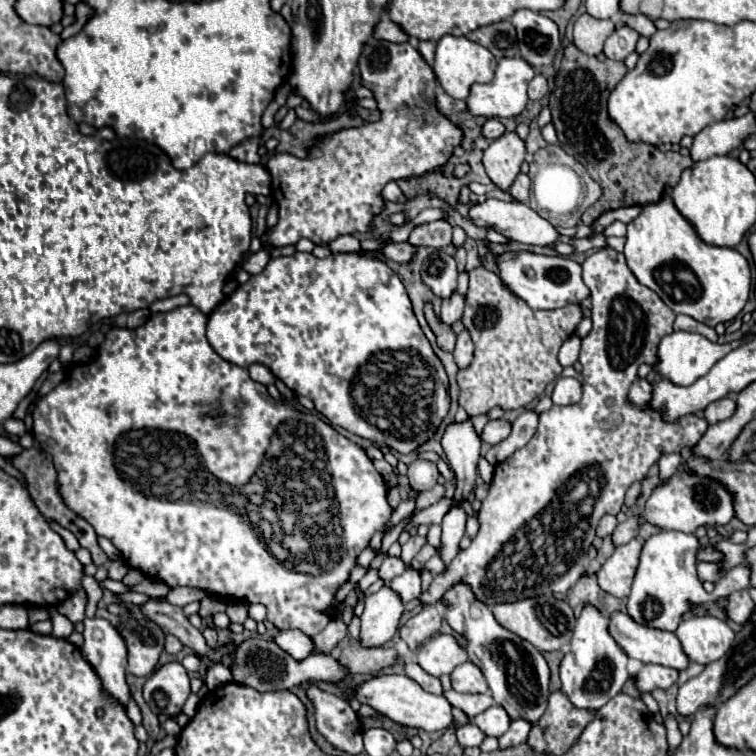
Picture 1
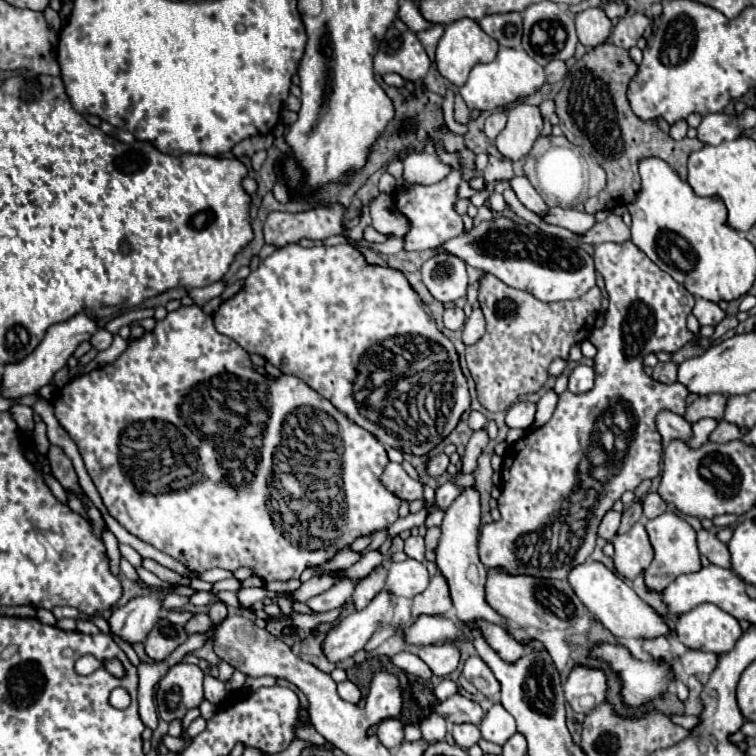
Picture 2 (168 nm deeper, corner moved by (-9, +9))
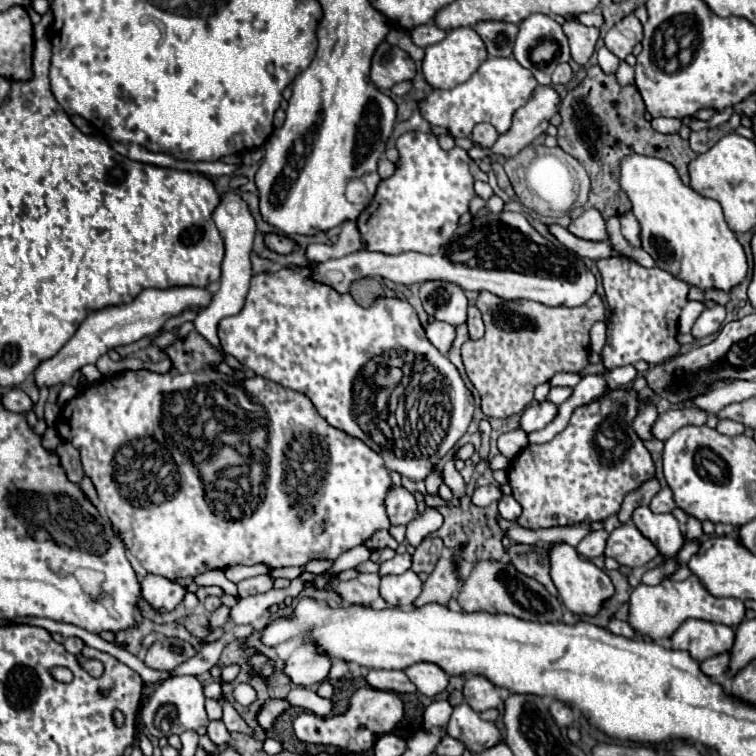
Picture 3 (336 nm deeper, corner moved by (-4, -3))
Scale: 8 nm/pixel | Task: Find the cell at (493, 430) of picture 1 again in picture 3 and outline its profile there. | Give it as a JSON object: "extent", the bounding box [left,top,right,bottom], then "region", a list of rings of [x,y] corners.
{"extent":[519,402,557,434],"region":[[[541,402],[541,404],[535,404],[535,406],[527,406],[521,412],[519,428],[527,434],[533,432],[533,430],[541,430],[553,420],[555,414],[557,414],[557,406],[551,404],[551,402]]]}

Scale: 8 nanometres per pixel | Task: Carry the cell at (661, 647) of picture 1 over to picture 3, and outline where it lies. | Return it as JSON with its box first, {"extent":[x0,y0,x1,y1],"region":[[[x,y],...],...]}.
{"extent":[549,544,615,616],"region":[[[553,544],[549,548],[551,558],[551,578],[559,590],[559,598],[563,600],[565,608],[577,616],[597,616],[603,608],[603,602],[615,596],[615,586],[611,578],[597,568],[589,560],[581,560],[577,550],[569,544]]]}

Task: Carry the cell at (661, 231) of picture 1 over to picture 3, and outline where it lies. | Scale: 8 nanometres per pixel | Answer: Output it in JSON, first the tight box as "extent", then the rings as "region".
{"extent":[621,156,747,292],"region":[[[627,156],[621,162],[621,188],[627,192],[633,208],[631,212],[641,224],[641,248],[655,260],[655,266],[677,276],[677,280],[685,280],[689,286],[697,286],[701,292],[707,290],[725,290],[731,292],[737,284],[741,284],[747,276],[747,256],[743,246],[737,242],[735,234],[729,230],[721,204],[711,198],[699,196],[693,188],[685,186],[677,176],[677,170],[659,158],[647,156]]]}

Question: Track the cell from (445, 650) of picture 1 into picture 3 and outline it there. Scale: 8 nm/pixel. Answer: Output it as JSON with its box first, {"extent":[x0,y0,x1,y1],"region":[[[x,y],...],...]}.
{"extent":[405,662,449,696],"region":[[[431,662],[413,664],[405,670],[405,674],[417,686],[417,690],[425,696],[435,696],[435,694],[443,692],[449,684],[447,672],[443,668],[439,668],[437,664],[431,664]]]}

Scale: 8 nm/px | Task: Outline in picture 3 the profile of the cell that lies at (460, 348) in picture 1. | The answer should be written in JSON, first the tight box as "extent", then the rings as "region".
{"extent":[467,306,483,340],"region":[[[469,306],[469,316],[467,316],[467,328],[469,328],[469,338],[479,340],[483,336],[483,320],[481,312],[475,306]]]}

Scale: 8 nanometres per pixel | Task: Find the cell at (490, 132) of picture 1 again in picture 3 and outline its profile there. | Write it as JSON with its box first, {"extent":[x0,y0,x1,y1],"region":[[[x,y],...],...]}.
{"extent":[471,124,499,148],"region":[[[477,124],[471,134],[473,142],[481,148],[489,148],[497,140],[497,136],[499,136],[499,132],[491,124]]]}

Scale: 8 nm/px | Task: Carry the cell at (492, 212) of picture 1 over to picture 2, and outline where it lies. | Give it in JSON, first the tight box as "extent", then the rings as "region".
{"extent":[542,208,596,234],"region":[[[550,208],[550,216],[542,216],[546,222],[568,228],[574,234],[586,234],[594,224],[596,216],[590,212],[580,212],[576,208]]]}

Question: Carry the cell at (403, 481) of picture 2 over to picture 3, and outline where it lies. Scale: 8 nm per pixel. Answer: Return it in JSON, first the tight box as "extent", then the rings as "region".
{"extent":[385,486,417,524],"region":[[[391,486],[385,496],[385,506],[391,524],[409,524],[417,516],[417,502],[403,486]]]}

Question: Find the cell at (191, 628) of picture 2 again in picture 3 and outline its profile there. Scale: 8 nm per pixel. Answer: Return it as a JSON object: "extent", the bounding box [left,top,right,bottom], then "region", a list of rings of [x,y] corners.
{"extent":[209,606,229,630],"region":[[[221,606],[221,608],[217,608],[211,614],[211,618],[209,618],[209,630],[215,630],[215,628],[227,624],[227,622],[229,622],[229,608],[227,606]]]}

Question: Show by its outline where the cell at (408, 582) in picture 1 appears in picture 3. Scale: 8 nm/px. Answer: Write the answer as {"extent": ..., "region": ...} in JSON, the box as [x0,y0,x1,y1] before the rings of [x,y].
{"extent":[381,570,421,608],"region":[[[407,570],[401,576],[383,576],[381,578],[381,596],[391,608],[405,608],[415,602],[421,594],[421,580],[413,570]]]}

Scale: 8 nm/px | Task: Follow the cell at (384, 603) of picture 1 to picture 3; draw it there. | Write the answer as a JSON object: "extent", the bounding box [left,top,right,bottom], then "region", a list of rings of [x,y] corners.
{"extent":[276,633,333,686],"region":[[[302,633],[276,647],[279,657],[285,662],[283,672],[297,686],[323,682],[333,666],[333,660],[329,660],[329,656],[321,656],[306,637],[307,634]]]}

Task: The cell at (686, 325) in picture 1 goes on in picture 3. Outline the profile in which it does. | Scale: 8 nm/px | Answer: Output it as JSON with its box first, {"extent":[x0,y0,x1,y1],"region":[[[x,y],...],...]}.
{"extent":[693,306,725,338],"region":[[[715,306],[711,310],[701,312],[701,316],[697,318],[695,326],[693,326],[693,336],[695,338],[707,338],[711,334],[717,334],[721,330],[721,324],[725,320],[725,308],[723,306]]]}

